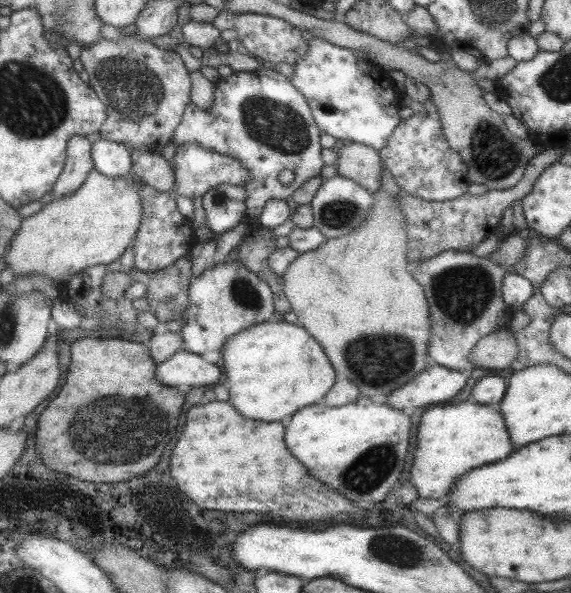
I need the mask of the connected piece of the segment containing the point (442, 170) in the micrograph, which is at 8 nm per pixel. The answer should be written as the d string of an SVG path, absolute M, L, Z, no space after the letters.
M437 111L428 114L416 112L401 119L378 154L383 166L404 194L411 194L424 201L443 202L459 198L460 194L467 192L468 182L464 178L466 165L445 141Z

